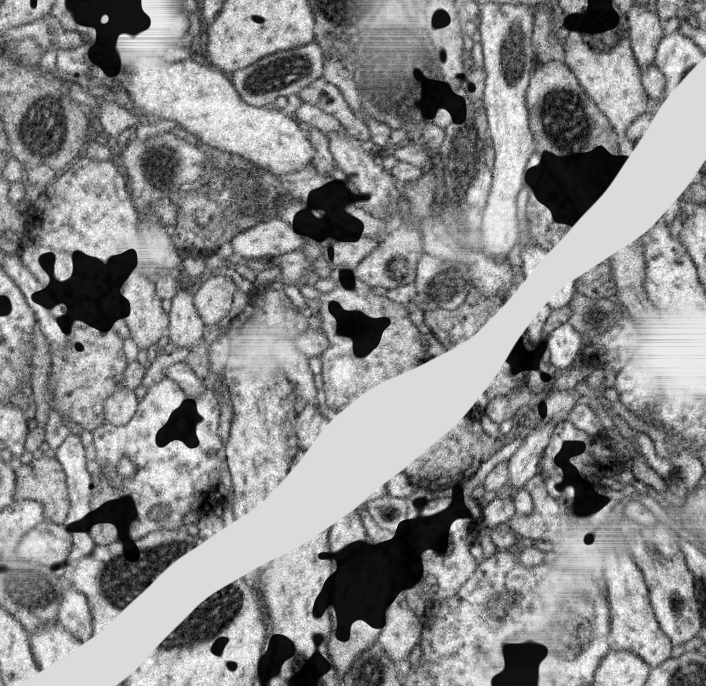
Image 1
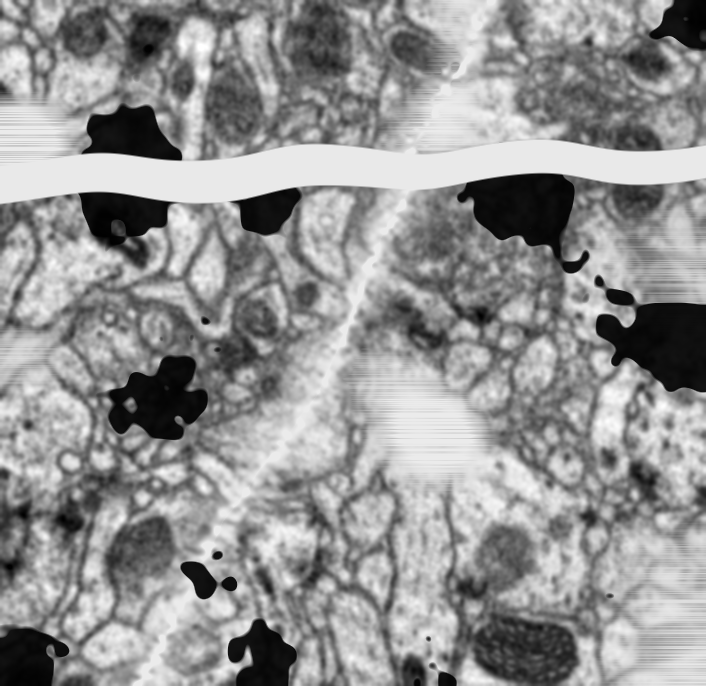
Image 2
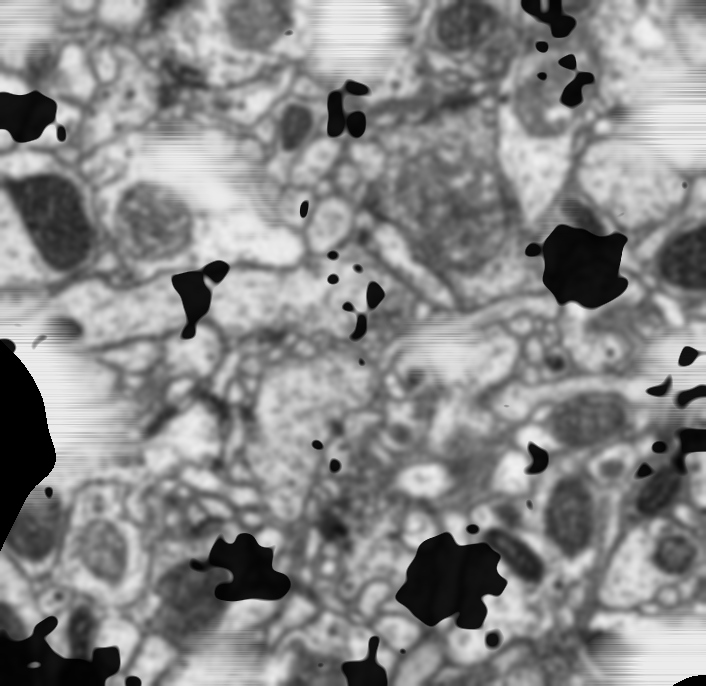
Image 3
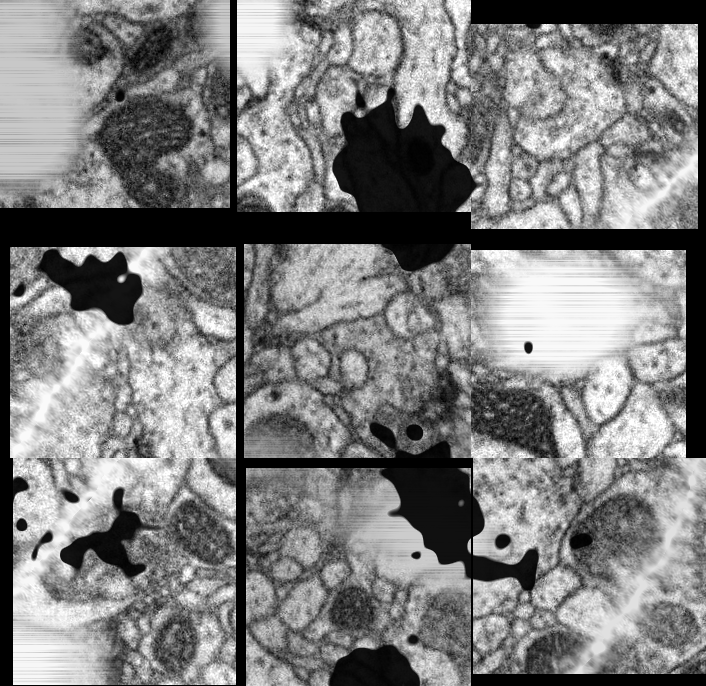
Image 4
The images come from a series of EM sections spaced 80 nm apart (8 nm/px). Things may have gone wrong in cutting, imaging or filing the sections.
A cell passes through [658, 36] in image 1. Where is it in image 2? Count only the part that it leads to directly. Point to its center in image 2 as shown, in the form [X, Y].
[44, 14]

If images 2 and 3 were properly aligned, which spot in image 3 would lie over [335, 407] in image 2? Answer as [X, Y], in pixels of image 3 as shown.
[318, 358]

